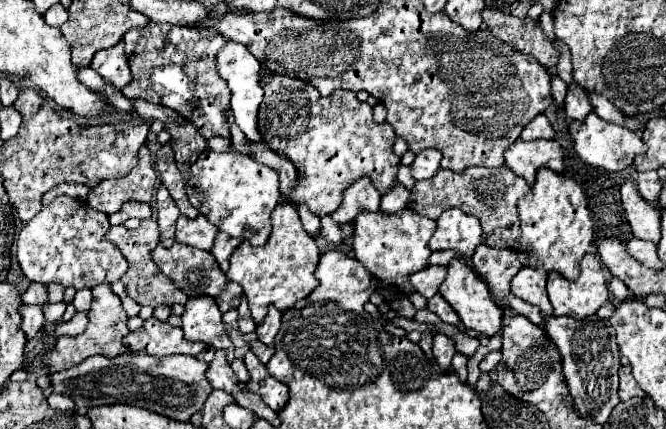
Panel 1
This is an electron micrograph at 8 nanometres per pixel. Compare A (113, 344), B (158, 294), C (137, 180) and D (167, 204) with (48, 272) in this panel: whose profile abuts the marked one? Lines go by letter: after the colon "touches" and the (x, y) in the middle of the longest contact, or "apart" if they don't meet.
A: touches (100, 284)
B: touches (119, 250)
C: touches (95, 208)
D: apart

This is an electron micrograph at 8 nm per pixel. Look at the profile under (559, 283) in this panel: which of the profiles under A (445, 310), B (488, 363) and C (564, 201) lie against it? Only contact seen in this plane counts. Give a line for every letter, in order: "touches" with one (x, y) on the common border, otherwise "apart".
A: apart
B: apart
C: touches (579, 273)

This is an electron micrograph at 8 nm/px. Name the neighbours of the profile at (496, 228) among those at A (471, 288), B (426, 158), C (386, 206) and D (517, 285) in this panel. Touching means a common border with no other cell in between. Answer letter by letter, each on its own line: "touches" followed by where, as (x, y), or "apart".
A: apart
B: touches (429, 178)
C: touches (407, 199)
D: apart

